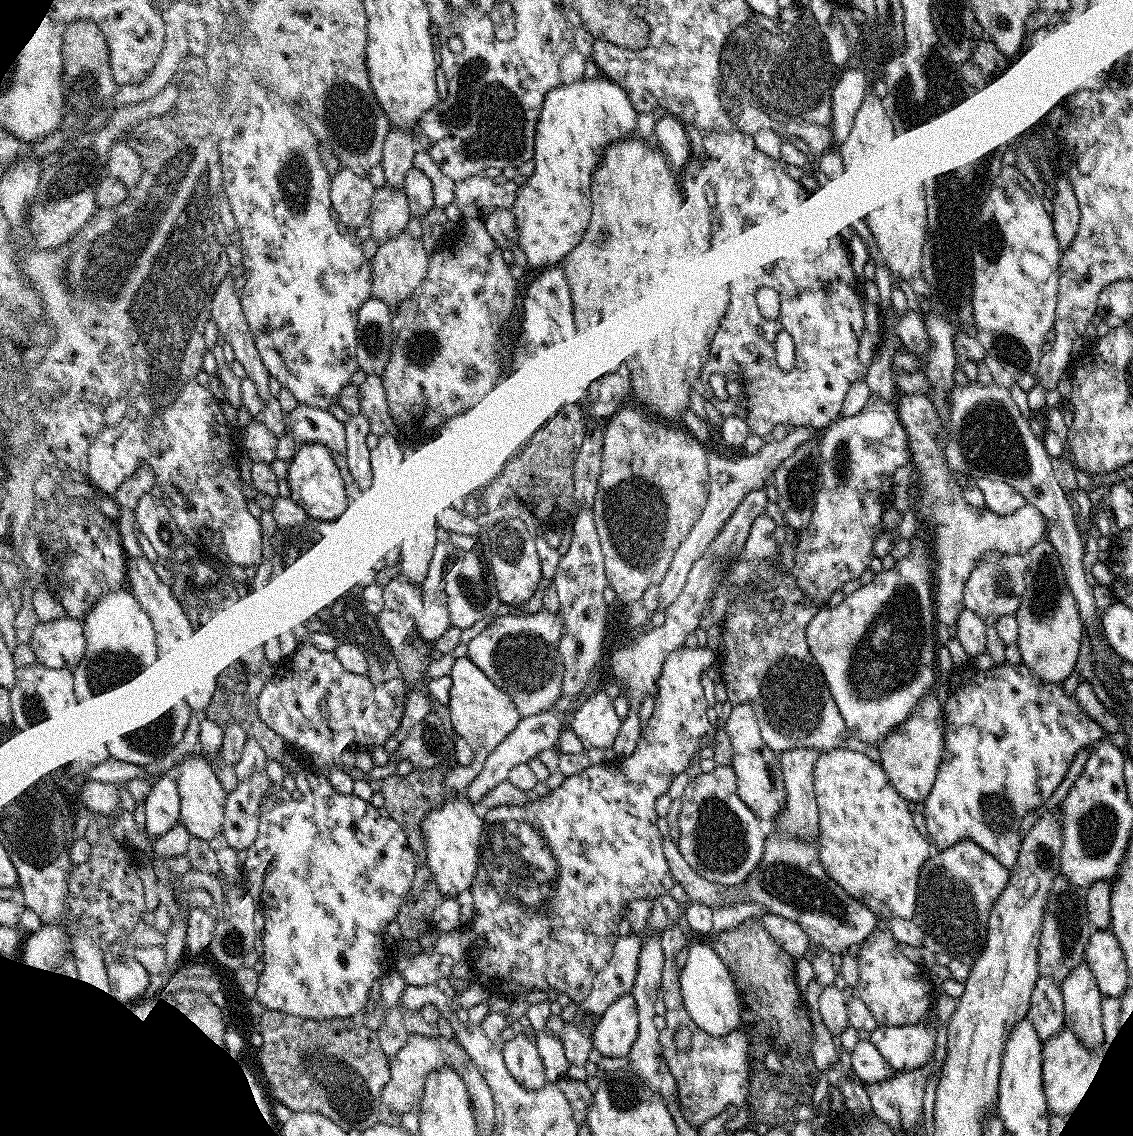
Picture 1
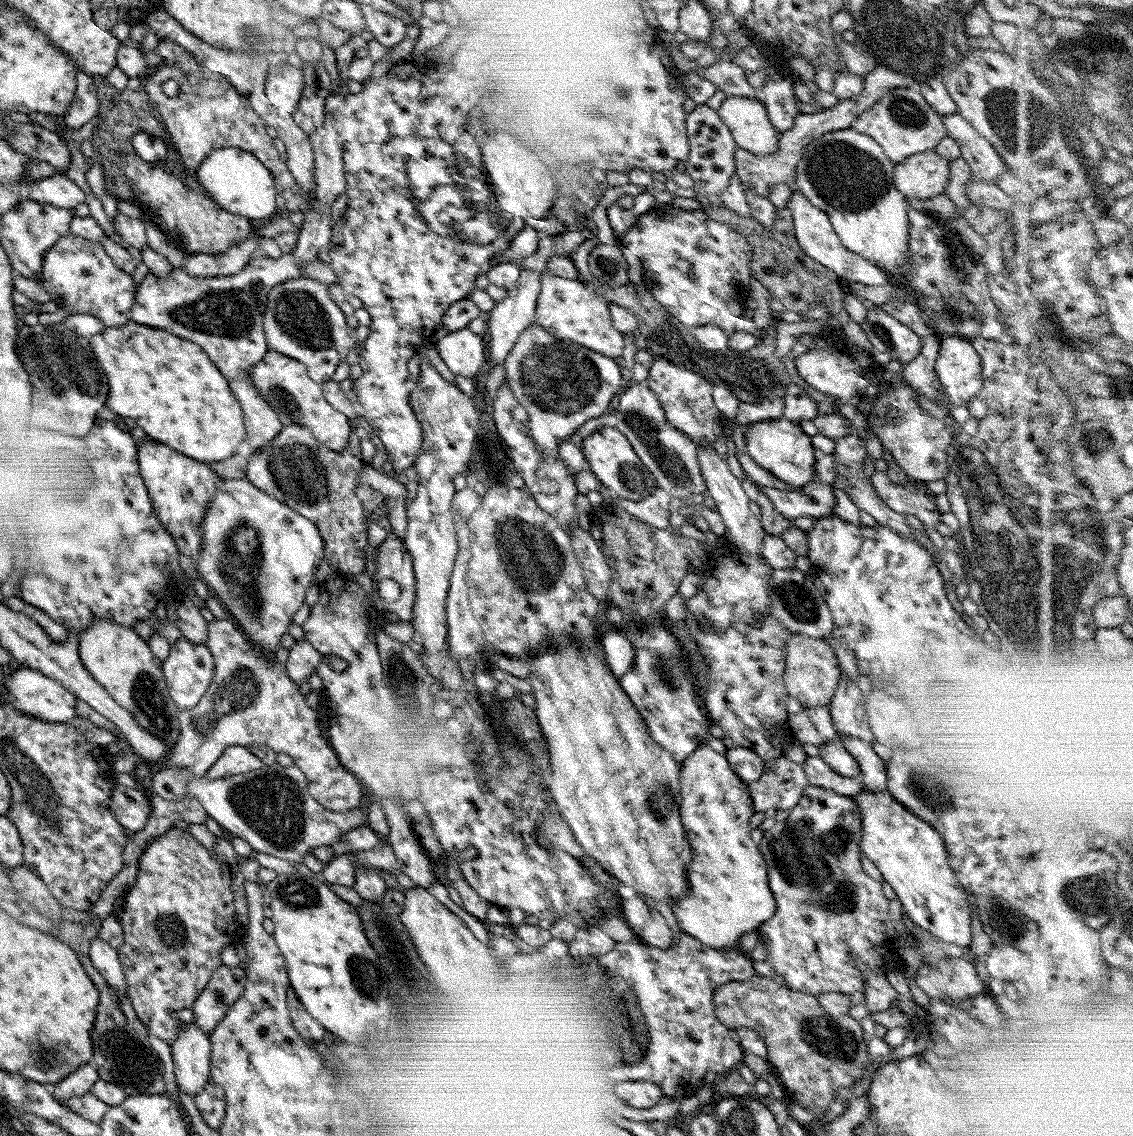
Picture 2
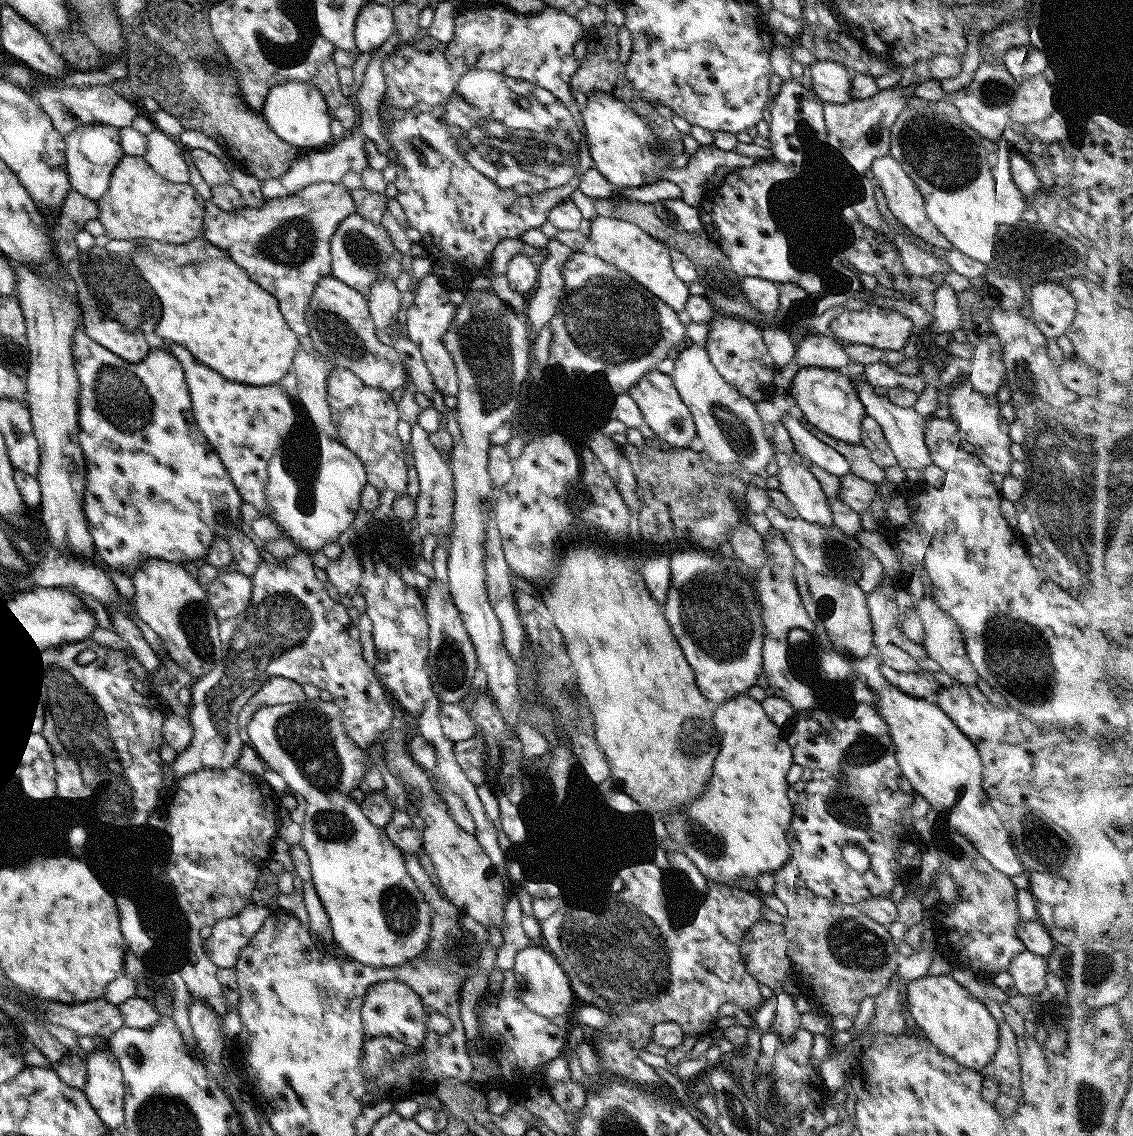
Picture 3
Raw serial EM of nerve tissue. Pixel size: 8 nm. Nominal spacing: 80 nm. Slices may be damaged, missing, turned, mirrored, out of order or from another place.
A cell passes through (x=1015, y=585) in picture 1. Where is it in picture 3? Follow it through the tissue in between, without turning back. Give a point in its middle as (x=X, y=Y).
(x=229, y=595)

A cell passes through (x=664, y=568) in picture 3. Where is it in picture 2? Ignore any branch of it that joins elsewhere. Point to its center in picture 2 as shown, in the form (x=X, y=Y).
(x=618, y=652)

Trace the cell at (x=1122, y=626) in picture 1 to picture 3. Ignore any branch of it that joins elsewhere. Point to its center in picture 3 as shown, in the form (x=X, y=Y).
(x=43, y=618)

